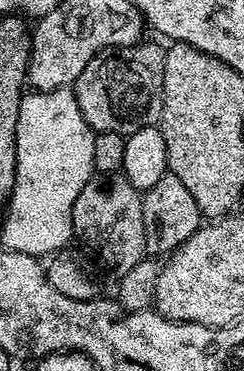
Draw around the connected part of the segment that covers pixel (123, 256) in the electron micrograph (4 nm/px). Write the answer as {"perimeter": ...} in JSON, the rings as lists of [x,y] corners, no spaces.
{"perimeter":[[[98,174],[80,188],[72,208],[74,238],[82,241],[104,265],[121,276],[128,268],[136,268],[146,254],[144,208],[142,194],[126,179],[125,174]]]}

